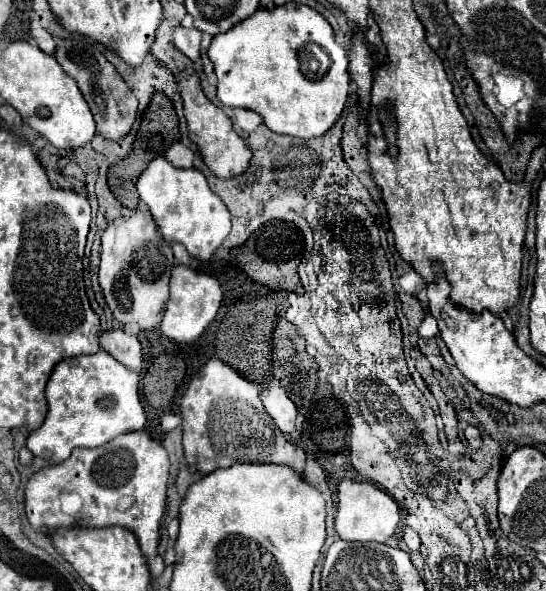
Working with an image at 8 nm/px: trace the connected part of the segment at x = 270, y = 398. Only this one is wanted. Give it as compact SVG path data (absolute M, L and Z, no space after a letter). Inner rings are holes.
M279 386L271 388L267 392L267 396L263 398L263 406L283 434L291 434L295 430L297 408L291 402L291 398L285 394L283 388L279 388Z

